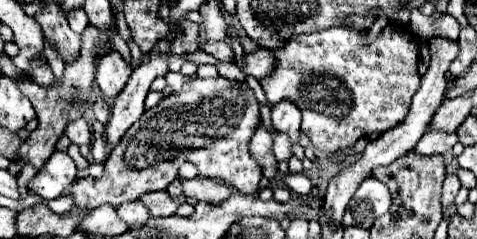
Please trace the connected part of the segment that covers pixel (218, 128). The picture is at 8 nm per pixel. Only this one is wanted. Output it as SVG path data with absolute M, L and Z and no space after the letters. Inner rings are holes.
M220 75L214 79L192 79L156 107L144 111L142 119L128 129L120 147L114 147L104 161L102 177L80 177L72 183L74 207L88 211L100 205L118 207L120 203L136 201L144 193L168 189L186 161L194 163L202 177L222 181L244 195L256 195L262 171L248 155L248 139L258 123L258 101L248 83L228 81Z

